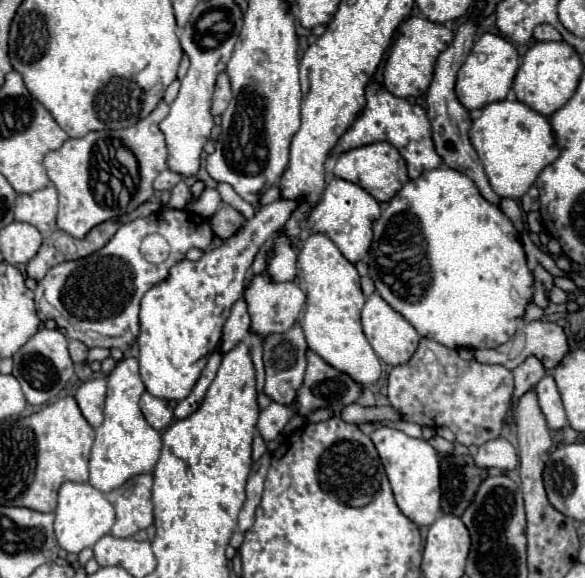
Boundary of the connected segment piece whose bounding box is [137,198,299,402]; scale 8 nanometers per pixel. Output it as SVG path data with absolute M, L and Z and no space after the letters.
M279 198L277 202L259 208L233 238L215 250L207 250L197 262L181 260L169 270L169 276L163 282L153 286L143 296L137 343L141 380L149 394L175 402L191 394L209 354L219 342L231 306L245 290L245 278L259 246L271 240L277 230L285 226L297 206L297 200Z

